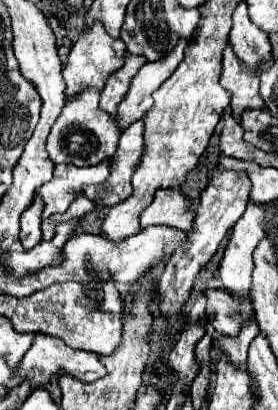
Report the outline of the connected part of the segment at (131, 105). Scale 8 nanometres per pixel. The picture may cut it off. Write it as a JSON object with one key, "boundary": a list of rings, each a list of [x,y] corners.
{"boundary":[[[187,41],[177,45],[177,49],[173,49],[173,53],[169,53],[169,57],[163,57],[161,61],[145,63],[143,69],[133,77],[127,95],[123,97],[123,101],[117,107],[117,113],[113,115],[121,131],[129,127],[133,121],[141,119],[149,109],[149,105],[153,105],[153,99],[151,99],[153,91],[159,89],[161,83],[165,83],[173,75],[173,69],[177,69],[177,65],[181,63],[185,45]]]}

